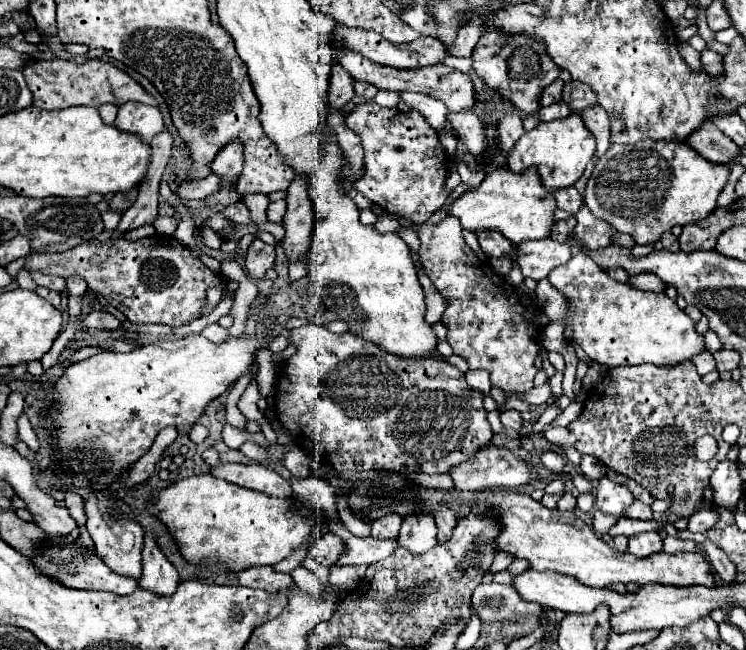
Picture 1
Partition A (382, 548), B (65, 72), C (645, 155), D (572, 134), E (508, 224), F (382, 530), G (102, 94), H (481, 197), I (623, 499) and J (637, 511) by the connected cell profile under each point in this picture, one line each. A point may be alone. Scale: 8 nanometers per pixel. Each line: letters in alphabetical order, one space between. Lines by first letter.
A
B G
C
D
E H
F
I
J

